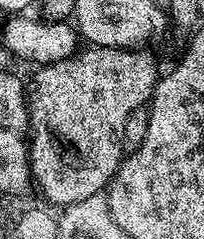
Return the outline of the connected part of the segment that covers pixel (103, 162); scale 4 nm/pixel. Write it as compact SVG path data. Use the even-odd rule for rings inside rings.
M89 44L78 49L77 53L36 71L33 87L30 85L27 90L29 171L33 174L35 190L46 198L44 201L50 207L64 208L104 191L120 168L123 157L120 130L123 124L127 124L127 116L131 116L131 112L142 109L152 99L159 77L156 60L145 52L141 48L124 50Z

